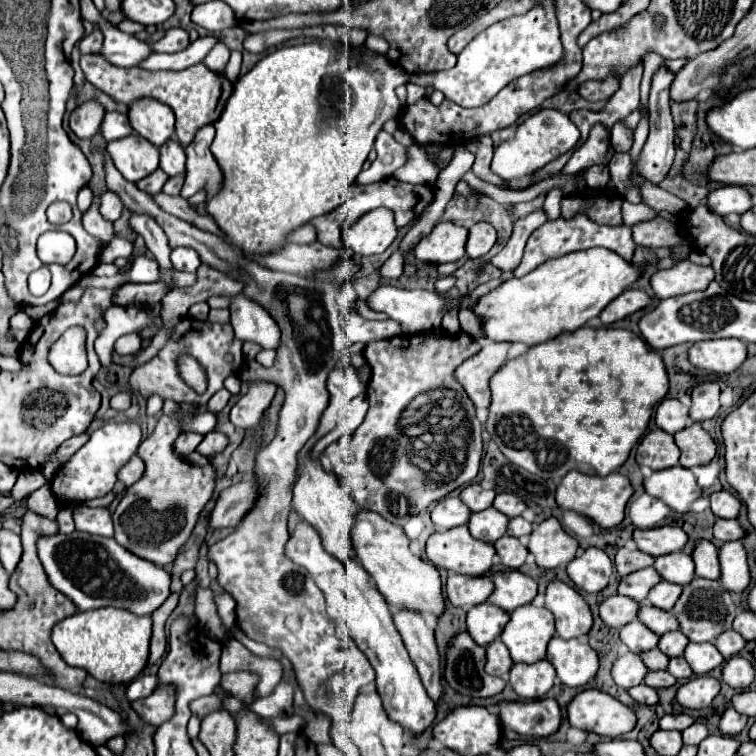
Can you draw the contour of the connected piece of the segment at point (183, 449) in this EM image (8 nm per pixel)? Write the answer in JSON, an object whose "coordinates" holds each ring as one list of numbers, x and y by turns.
{"coordinates":[[185,432,185,434,181,434,181,436,177,438,177,442,175,442,177,454,181,454,183,458,189,456,189,454,197,448,197,444,199,444,201,440,203,440,203,436,201,436,201,434,195,434,195,432]]}

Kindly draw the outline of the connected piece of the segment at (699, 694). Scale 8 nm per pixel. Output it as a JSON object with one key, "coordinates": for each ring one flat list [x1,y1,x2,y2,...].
{"coordinates":[[693,676,677,690,675,698,683,708,689,708,689,710,705,708,717,696,719,688,721,688,719,680,711,676]]}

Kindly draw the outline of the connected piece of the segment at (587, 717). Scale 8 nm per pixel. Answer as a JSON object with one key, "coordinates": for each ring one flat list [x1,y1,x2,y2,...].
{"coordinates":[[583,690,567,704,569,724,599,736,619,738,635,726,635,714,611,694]]}

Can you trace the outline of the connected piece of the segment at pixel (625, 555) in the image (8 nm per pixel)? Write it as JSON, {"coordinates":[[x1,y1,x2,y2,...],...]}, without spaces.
{"coordinates":[[619,548,615,554,615,568,619,576,627,576,635,570,647,568,653,564,653,556,639,552,639,550,629,550,629,548]]}

